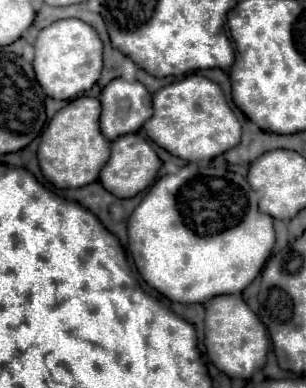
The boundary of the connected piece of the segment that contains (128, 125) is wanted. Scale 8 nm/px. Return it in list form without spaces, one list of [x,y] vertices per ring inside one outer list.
[[[114,78],[100,94],[100,128],[108,140],[138,132],[152,116],[152,96],[140,82]]]

